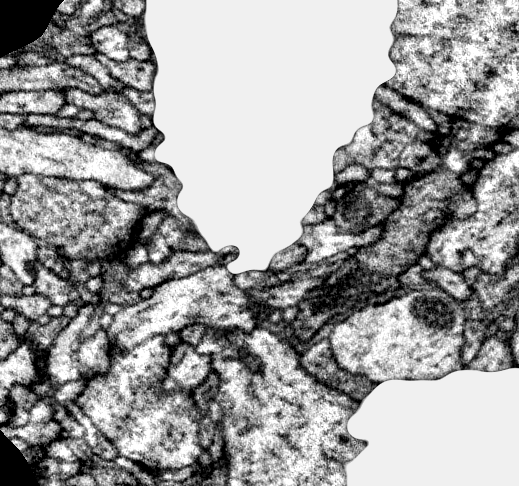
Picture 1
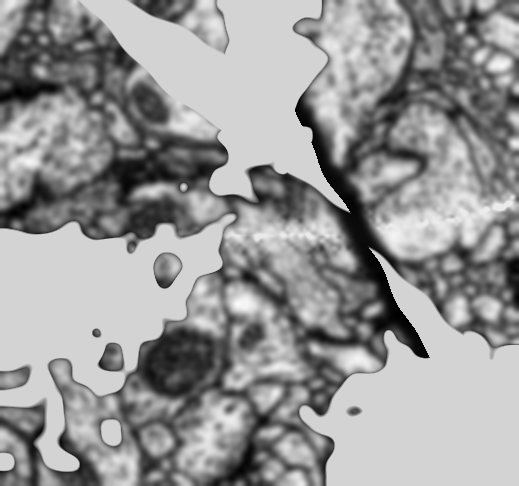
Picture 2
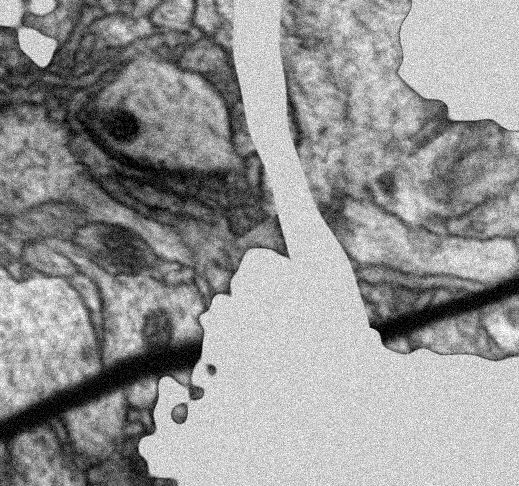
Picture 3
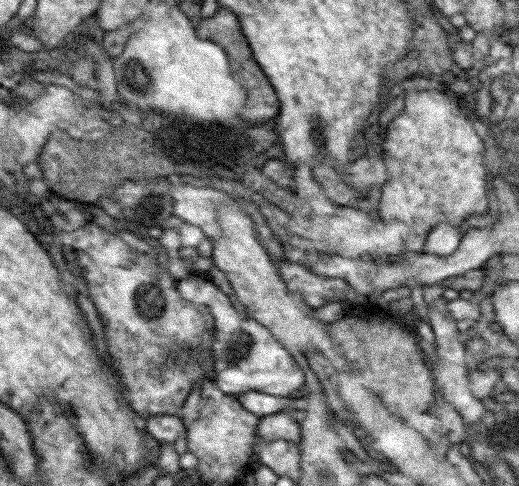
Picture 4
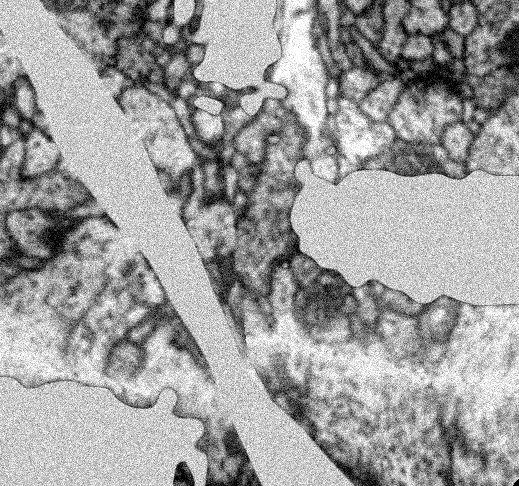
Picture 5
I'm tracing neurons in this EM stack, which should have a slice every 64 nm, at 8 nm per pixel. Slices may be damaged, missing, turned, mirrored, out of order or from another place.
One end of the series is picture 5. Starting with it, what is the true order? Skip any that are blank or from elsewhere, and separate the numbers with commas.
5, 3, 2, 1, 4

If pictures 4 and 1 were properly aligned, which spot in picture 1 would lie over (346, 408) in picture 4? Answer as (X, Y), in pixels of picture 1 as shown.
(112, 153)

